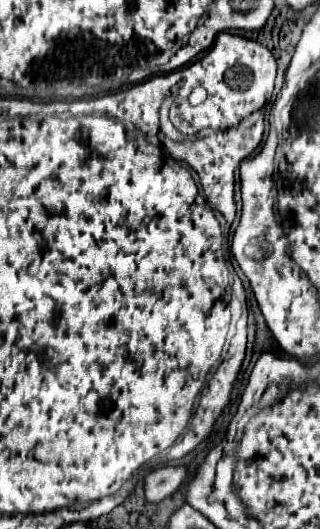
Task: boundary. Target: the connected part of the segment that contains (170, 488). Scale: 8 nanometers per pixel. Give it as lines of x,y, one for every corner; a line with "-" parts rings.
161,466
145,476
145,498
149,502
161,502
171,496
183,482
187,470
183,466

